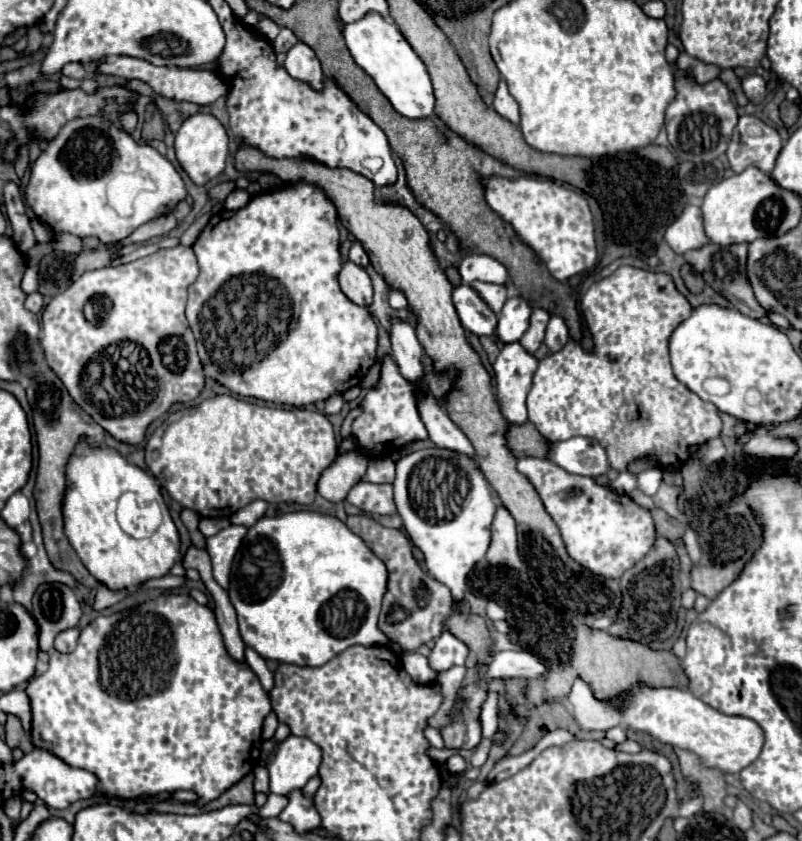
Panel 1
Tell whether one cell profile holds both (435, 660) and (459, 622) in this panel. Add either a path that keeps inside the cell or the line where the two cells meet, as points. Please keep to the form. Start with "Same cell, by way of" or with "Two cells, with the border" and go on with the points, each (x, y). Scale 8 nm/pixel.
Two cells, with the border (445, 628), (448, 628), (458, 639), (461, 639), (465, 646), (468, 646), (469, 657), (464, 665)

